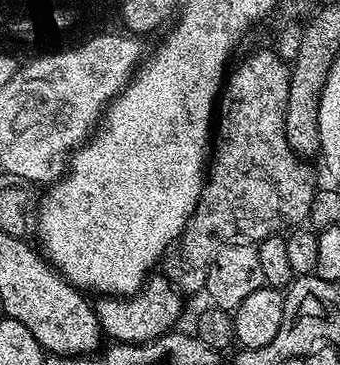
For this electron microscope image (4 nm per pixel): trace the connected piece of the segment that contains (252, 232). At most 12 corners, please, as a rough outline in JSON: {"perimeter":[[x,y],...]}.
{"perimeter":[[291,66],[227,76],[200,204],[162,263],[203,292],[222,245],[308,218],[284,132]]}

